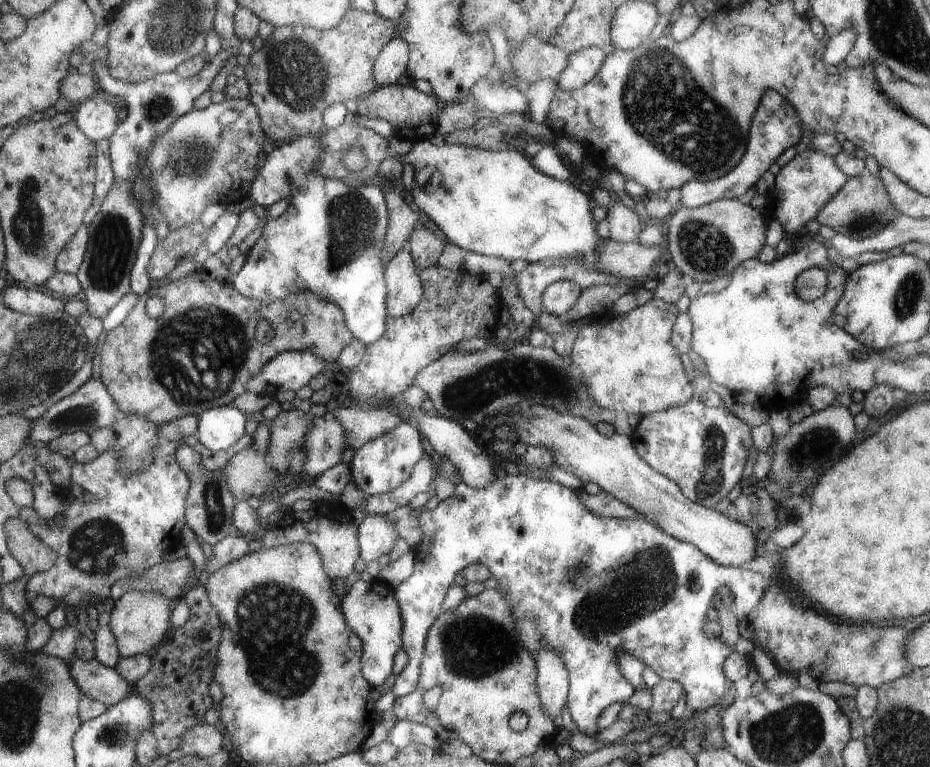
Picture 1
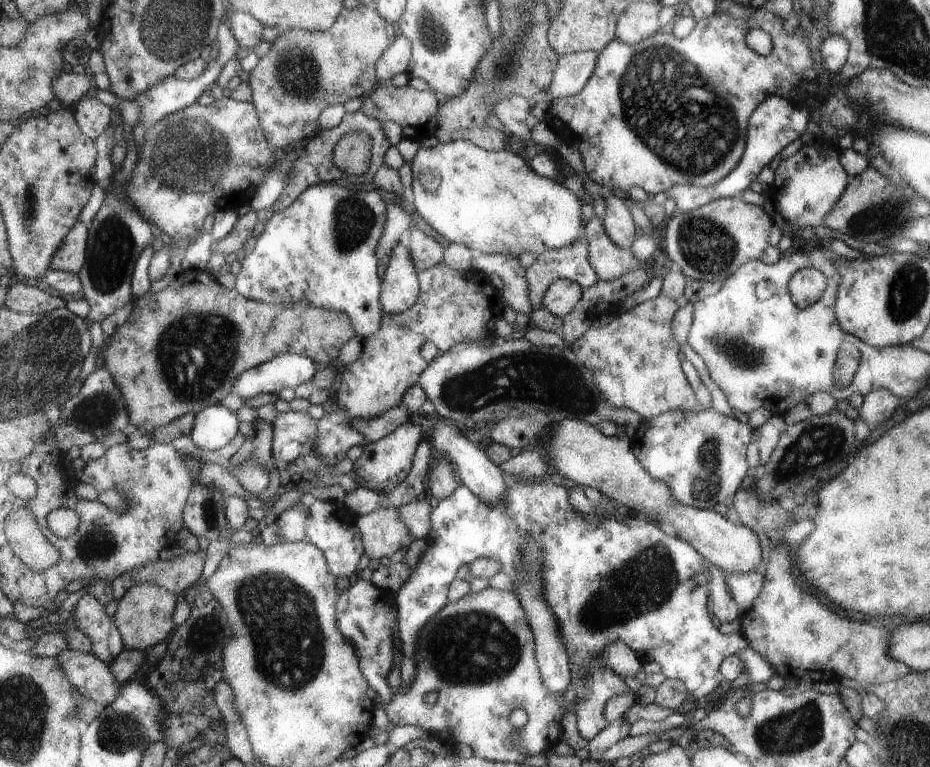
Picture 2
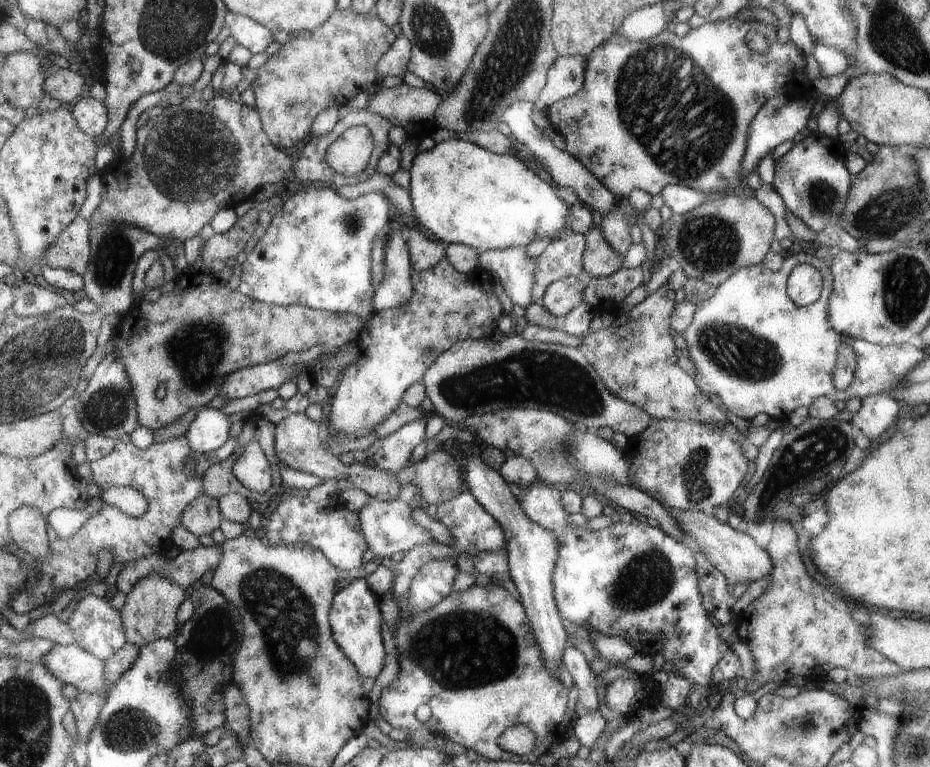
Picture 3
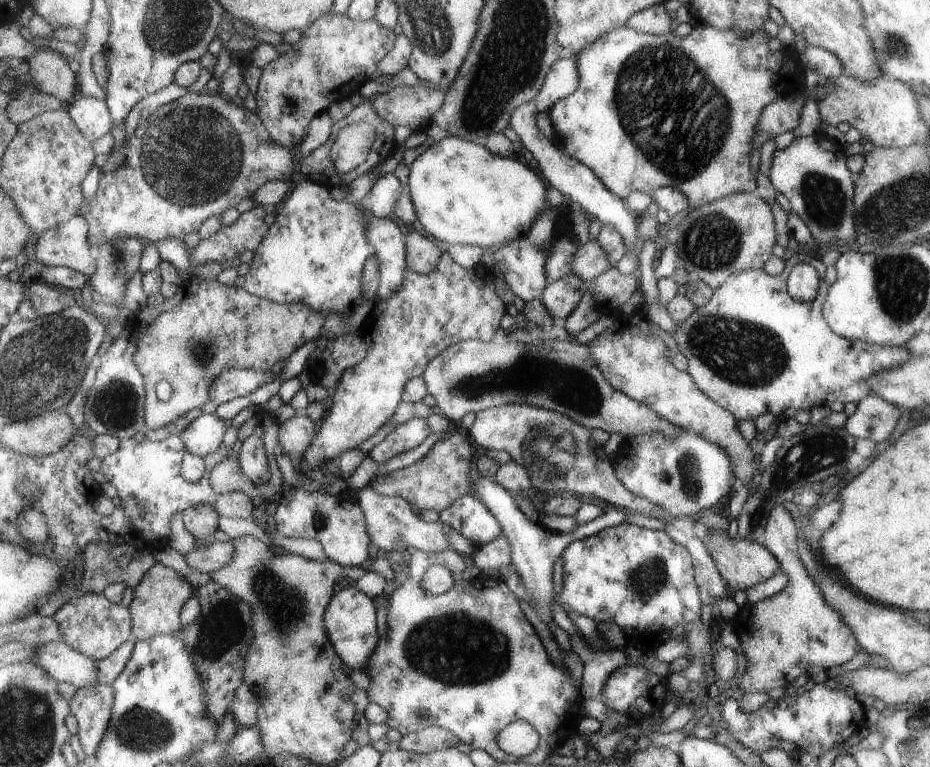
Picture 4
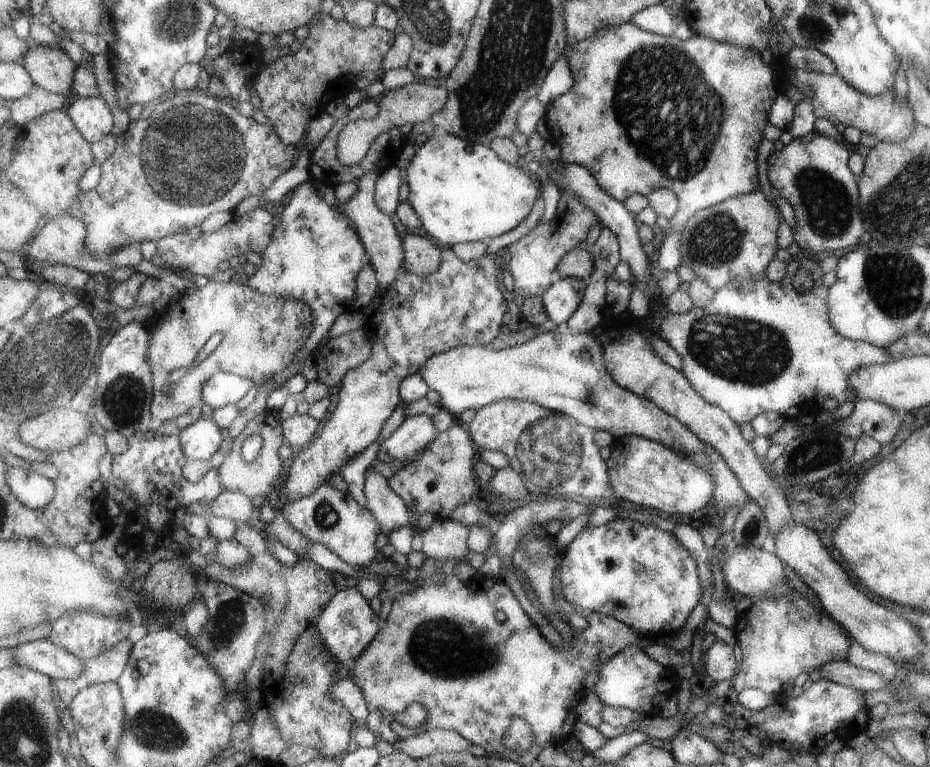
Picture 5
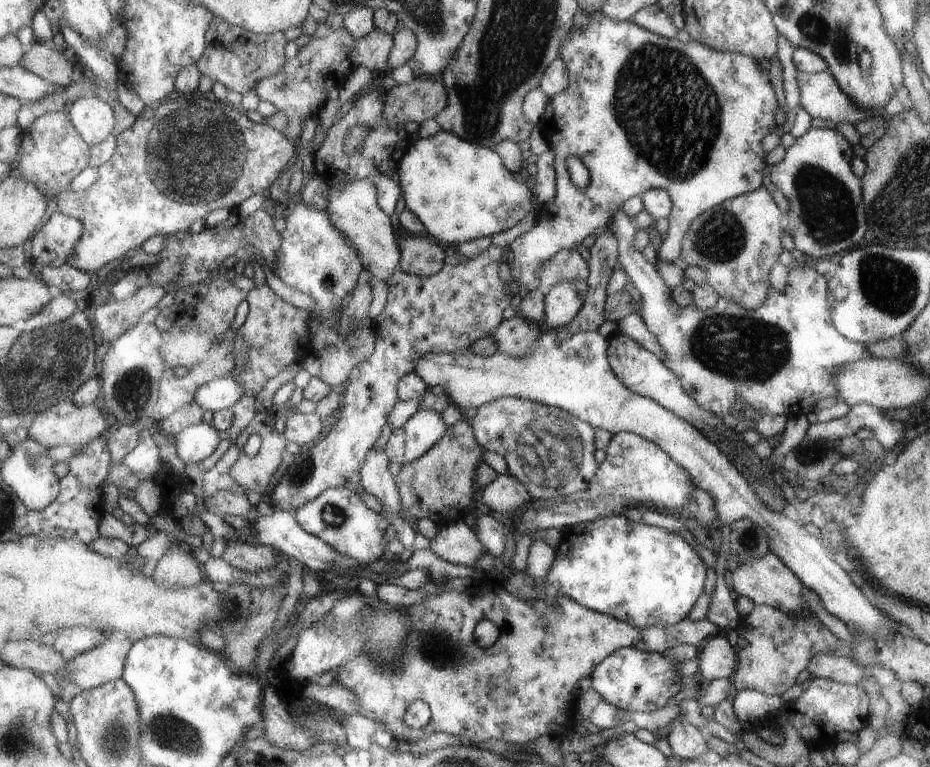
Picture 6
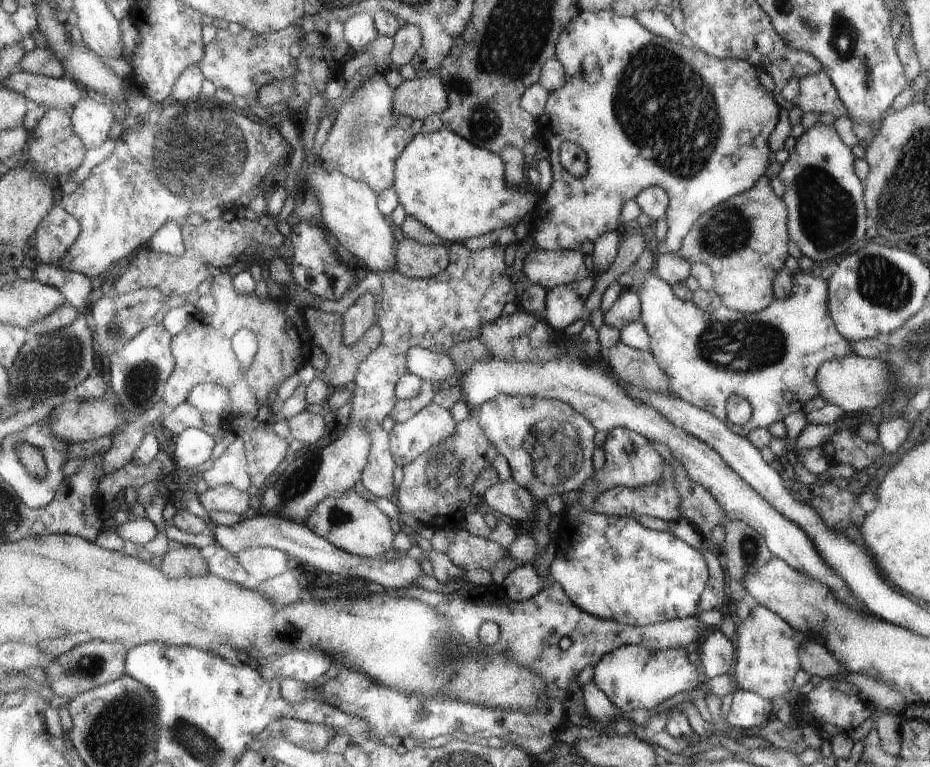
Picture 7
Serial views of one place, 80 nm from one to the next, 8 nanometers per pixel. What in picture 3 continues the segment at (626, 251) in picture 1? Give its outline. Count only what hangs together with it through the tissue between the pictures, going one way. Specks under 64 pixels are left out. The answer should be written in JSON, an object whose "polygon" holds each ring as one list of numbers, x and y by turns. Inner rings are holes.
{"polygon":[[592,224,584,234,587,238,587,248,583,264,587,274,592,278,607,278,617,270,625,268,625,256,609,244,609,240,603,235,601,225,598,228]]}

